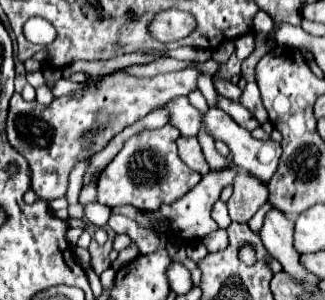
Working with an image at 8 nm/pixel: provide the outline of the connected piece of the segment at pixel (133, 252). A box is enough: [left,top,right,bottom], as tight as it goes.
[112,243,140,269]

